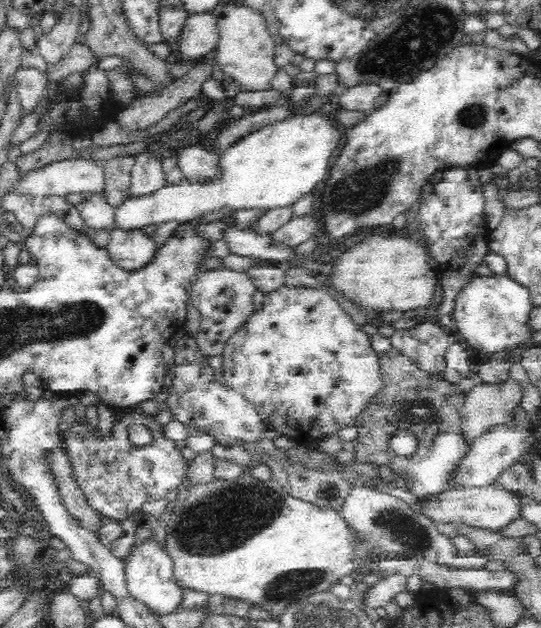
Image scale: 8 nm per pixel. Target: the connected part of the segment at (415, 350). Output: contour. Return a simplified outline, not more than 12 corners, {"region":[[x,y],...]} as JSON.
{"region":[[431,319],[395,330],[389,340],[420,368],[442,373],[453,334]]}

